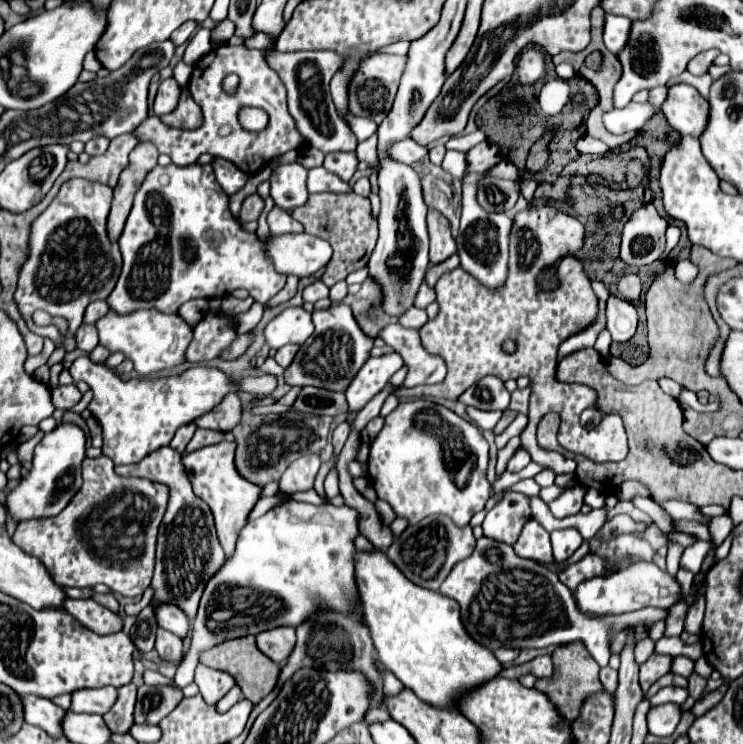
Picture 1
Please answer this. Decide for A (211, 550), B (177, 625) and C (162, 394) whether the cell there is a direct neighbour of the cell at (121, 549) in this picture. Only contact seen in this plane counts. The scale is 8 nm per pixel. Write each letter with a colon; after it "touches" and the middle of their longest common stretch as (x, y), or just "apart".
A: touches (163, 514)
B: apart
C: touches (110, 458)

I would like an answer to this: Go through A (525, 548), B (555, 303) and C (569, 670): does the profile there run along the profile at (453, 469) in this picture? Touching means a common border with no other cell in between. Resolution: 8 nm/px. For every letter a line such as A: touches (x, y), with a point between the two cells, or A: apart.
A: apart
B: touches (420, 397)
C: apart

